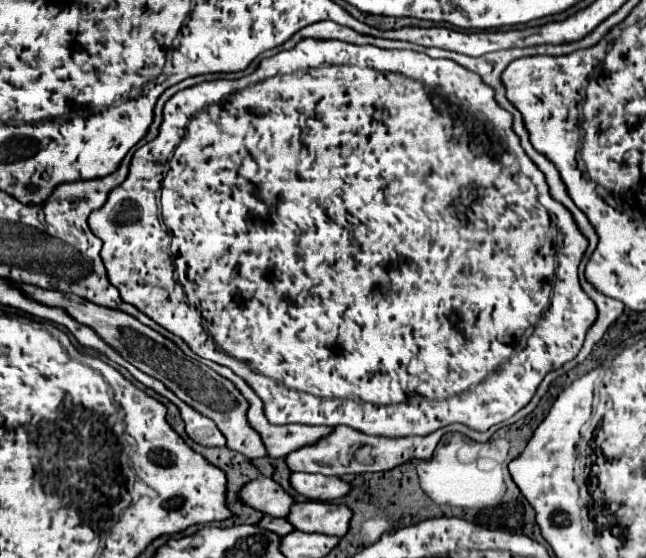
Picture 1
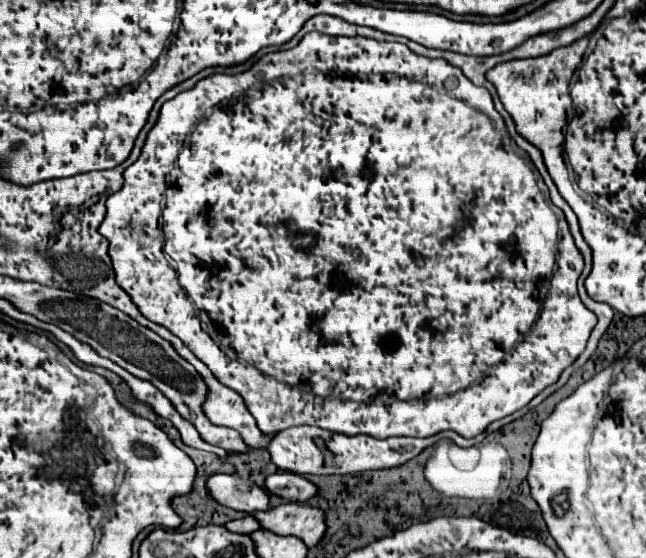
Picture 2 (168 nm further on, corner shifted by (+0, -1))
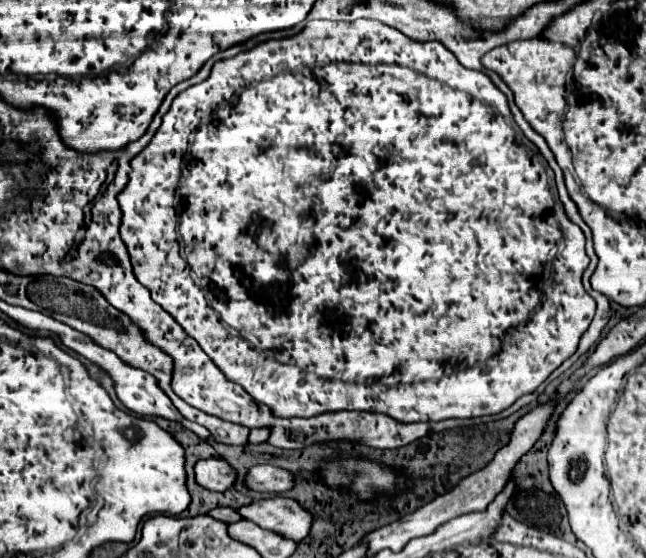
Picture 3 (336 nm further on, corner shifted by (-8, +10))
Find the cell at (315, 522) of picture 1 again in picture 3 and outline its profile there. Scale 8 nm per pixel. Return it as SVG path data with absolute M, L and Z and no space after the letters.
M270 496L236 508L236 512L244 520L250 520L264 530L276 532L294 542L304 540L306 532L310 532L310 514L292 498Z

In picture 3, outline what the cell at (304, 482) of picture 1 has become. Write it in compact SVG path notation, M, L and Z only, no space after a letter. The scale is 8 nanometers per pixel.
M252 466L246 476L246 486L256 492L282 494L290 490L290 484L292 484L290 472L274 466Z

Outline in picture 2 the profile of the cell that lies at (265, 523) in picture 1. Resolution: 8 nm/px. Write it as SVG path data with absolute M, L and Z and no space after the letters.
M246 515L242 519L226 523L226 529L234 531L234 533L254 533L254 531L258 531L262 527L260 527L260 521L254 515Z

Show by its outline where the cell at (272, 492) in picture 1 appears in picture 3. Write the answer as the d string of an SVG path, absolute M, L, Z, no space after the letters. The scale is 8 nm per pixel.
M204 458L194 464L196 482L208 490L224 492L236 482L236 472L220 458Z

